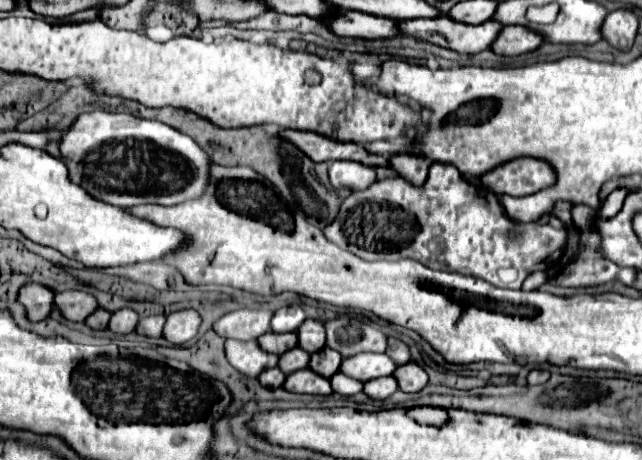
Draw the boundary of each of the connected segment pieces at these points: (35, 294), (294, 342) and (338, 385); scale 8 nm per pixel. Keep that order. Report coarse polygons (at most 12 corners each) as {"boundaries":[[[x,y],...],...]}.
{"boundaries":[[[26,284],[18,300],[30,320],[44,320],[54,306],[54,292]],[[266,332],[258,344],[272,354],[298,346],[296,332]],[[336,372],[330,378],[334,392],[354,396],[364,390],[360,380]]]}

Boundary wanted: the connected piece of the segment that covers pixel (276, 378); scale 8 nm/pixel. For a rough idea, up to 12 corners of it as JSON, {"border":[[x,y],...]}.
{"border":[[280,368],[264,370],[258,380],[266,388],[280,388],[286,374]]}

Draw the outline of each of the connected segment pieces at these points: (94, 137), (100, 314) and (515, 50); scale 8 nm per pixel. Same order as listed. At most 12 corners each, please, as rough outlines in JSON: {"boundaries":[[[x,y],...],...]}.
{"boundaries":[[[82,114],[72,182],[132,208],[200,198],[212,160],[132,114]],[[98,308],[86,318],[94,330],[108,328],[112,312]],[[504,26],[492,50],[502,56],[532,52],[546,42],[526,26]]]}

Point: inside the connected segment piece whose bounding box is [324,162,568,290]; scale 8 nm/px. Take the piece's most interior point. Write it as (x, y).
(449, 224)

